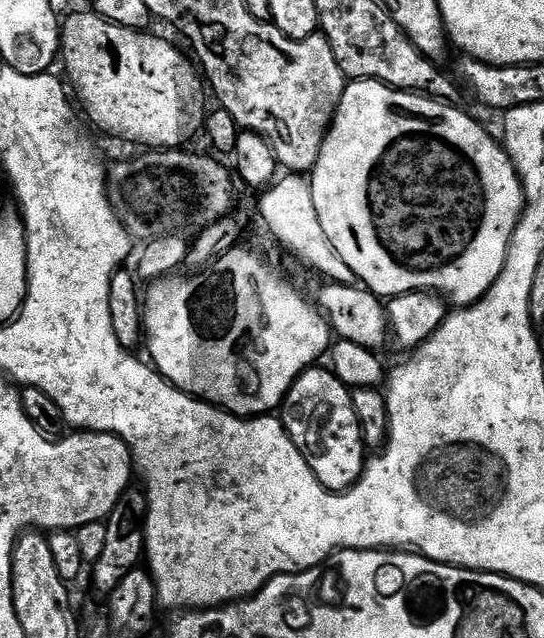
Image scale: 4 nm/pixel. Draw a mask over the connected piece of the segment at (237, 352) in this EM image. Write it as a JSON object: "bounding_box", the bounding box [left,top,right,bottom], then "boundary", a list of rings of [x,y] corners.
{"bounding_box":[143,245,333,417],"boundary":[[[236,245],[215,260],[213,266],[206,272],[207,279],[186,279],[183,273],[171,273],[162,279],[156,279],[145,291],[145,306],[143,309],[143,325],[145,328],[146,346],[151,346],[150,362],[156,371],[168,379],[177,389],[187,395],[194,395],[212,407],[220,408],[231,415],[240,417],[258,417],[282,408],[283,400],[287,398],[289,389],[299,380],[299,376],[312,366],[319,358],[326,356],[331,350],[333,332],[326,315],[322,311],[307,304],[307,299],[287,279],[282,279],[261,256],[255,251],[246,251],[243,245]]]}

